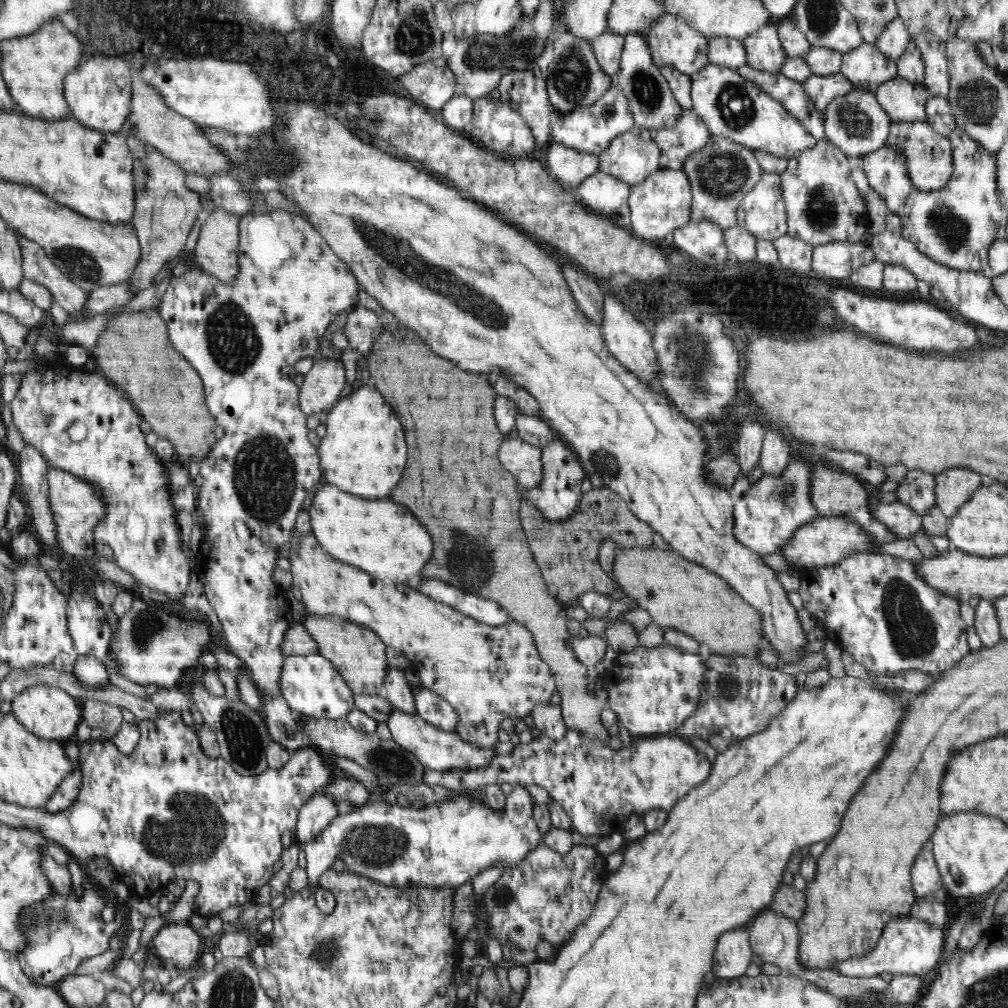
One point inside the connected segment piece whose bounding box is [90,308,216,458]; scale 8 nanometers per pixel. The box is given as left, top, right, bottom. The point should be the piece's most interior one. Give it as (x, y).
(134, 352)

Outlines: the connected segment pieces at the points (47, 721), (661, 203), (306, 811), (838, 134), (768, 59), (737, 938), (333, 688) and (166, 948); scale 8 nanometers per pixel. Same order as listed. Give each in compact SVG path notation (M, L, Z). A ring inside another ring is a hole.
M44 683L25 687L11 701L10 712L28 732L46 740L64 742L74 736L82 719L80 700L75 699L65 690Z
M677 165L674 169L660 167L640 184L631 187L627 203L631 211L632 234L648 240L662 240L670 232L673 233L676 229L686 226L691 222L691 190L688 177Z
M312 796L299 810L294 830L294 841L299 844L310 842L328 826L338 808L332 797Z
M857 87L848 94L832 98L823 113L825 138L851 158L862 158L883 148L888 138L889 123L893 122L876 101L874 93Z
M761 26L741 40L747 64L762 72L780 73L781 63L787 58L782 50L777 28Z
M746 928L722 933L714 951L712 970L715 978L721 983L731 983L746 975L752 953Z
M288 656L279 680L284 700L291 710L314 718L342 721L354 709L355 699L351 687L344 682L343 675L327 658L310 656Z
M188 922L168 924L153 936L153 956L168 962L178 970L192 970L200 960L201 934L194 931Z

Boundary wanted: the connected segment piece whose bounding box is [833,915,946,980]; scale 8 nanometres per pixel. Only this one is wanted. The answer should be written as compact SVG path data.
M908 915L906 918L891 921L872 952L864 957L836 962L833 964L833 970L842 976L854 978L874 978L884 972L890 972L892 975L916 975L925 980L934 976L936 968L942 962L944 939L946 940L944 929Z

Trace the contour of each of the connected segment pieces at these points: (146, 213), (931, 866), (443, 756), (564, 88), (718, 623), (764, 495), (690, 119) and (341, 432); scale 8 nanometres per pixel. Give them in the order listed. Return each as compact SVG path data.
M136 137L128 138L128 143L133 158L133 187L136 190L130 221L134 223L142 245L142 258L130 278L130 289L138 294L152 285L154 276L166 262L182 252L196 218L204 215L204 211L201 194L188 189L184 181L186 172L176 162Z
M929 840L920 850L912 866L911 884L916 898L933 895L936 890L940 890L943 887Z
M395 707L387 718L387 725L394 739L406 753L414 754L416 760L424 765L424 768L435 771L449 771L452 769L479 769L487 767L496 756L491 748L480 748L461 739L457 732L448 732L438 729L437 726L426 722L418 715L402 712Z
M568 30L557 34L554 40L554 57L548 66L547 91L549 101L558 113L567 113L582 106L591 105L604 96L614 79L602 71L594 55L591 42L576 42Z
M665 546L624 549L615 554L612 570L621 591L645 608L657 625L686 633L710 655L756 656L762 644L764 615L719 575Z
M790 455L785 469L779 474L764 473L749 490L733 504L732 534L740 544L759 555L776 554L797 527L804 526L820 517L812 501L809 500L810 464L800 456Z
M693 108L683 109L672 128L656 126L649 130L660 152L667 154L672 163L684 162L692 151L704 147L714 136Z
M371 383L362 385L358 389L353 389L349 396L340 398L326 418L326 435L317 450L319 463L324 472L324 482L333 484L356 497L368 500L388 499L394 486L403 477L409 446L403 425L384 396Z

